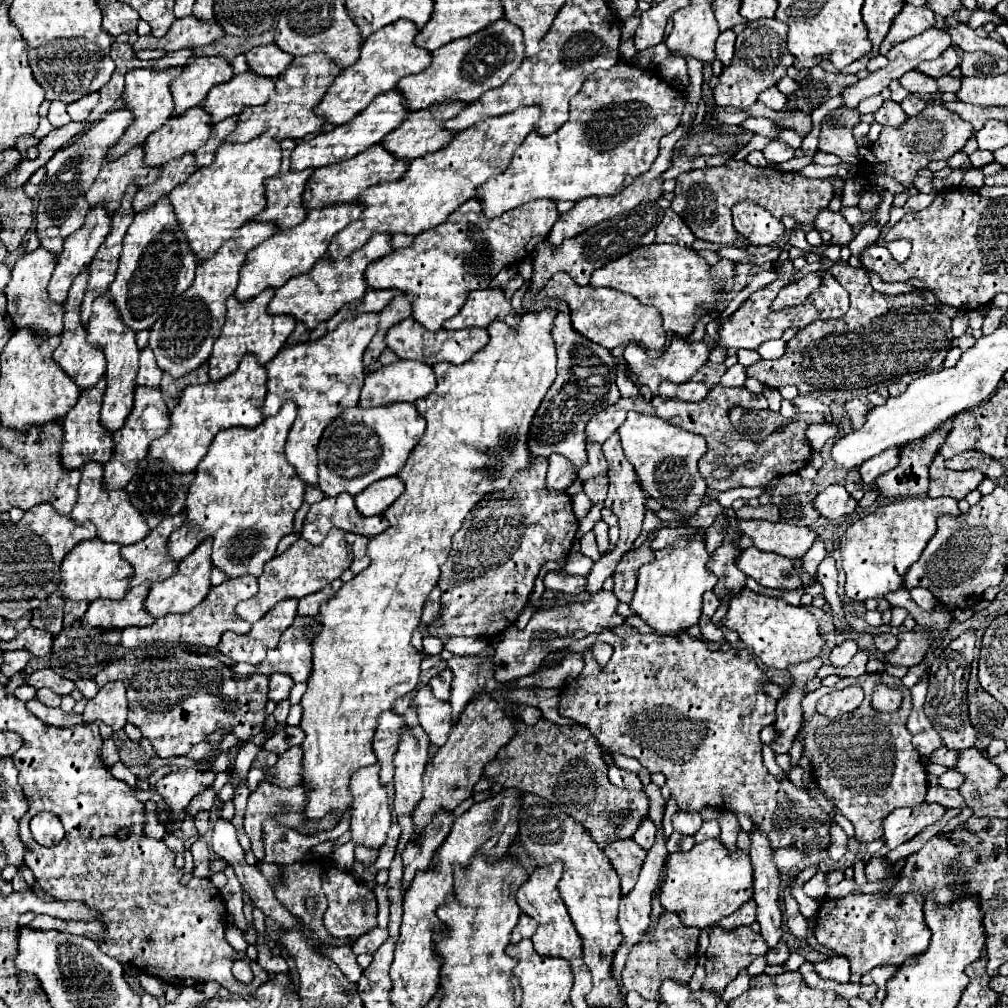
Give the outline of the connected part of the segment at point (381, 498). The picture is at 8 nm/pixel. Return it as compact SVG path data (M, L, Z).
M399 476L381 480L354 497L355 506L363 516L383 514L403 494L403 482Z

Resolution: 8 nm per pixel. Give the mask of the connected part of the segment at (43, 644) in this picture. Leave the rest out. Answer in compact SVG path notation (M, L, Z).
M33 626L23 628L11 642L1 644L3 650L29 650L33 656L45 656L51 650L51 634L45 630L35 630Z

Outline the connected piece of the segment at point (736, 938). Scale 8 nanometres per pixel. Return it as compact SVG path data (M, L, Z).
M715 926L711 932L709 932L709 948L705 952L707 956L707 976L705 976L705 982L703 986L709 988L709 990L715 990L715 992L723 992L725 986L737 976L737 972L741 968L747 968L757 956L763 956L767 954L767 944L763 940L761 934L755 934L749 926L741 926L741 928L733 928L733 930L723 930L719 926Z

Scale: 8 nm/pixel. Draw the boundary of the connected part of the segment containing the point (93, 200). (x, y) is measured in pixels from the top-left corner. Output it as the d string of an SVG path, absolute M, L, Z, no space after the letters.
M139 144L137 148L133 148L133 152L127 152L125 156L119 156L117 160L107 162L85 196L89 204L97 206L105 202L105 208L113 214L119 208L119 202L129 184L137 184L137 186L153 184L159 176L161 166L145 168L143 154L145 154L145 148L143 144Z

